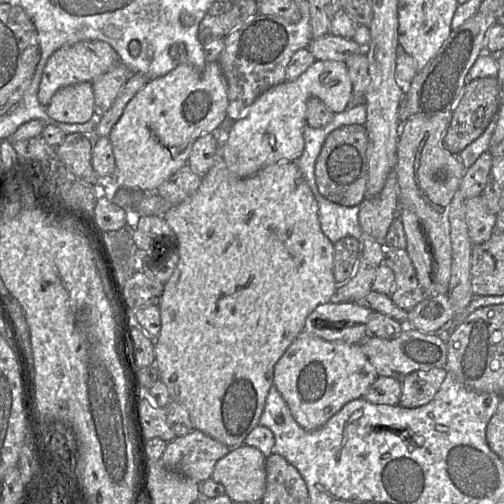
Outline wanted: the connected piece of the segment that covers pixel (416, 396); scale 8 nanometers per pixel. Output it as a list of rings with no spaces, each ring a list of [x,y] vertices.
[[[434,368],[405,376],[401,380],[399,405],[412,409],[428,404],[439,391],[446,375],[446,368]]]

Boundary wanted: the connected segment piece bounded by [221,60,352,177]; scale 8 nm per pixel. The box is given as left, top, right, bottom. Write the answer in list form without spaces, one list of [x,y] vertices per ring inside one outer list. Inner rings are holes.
[[[315,60],[296,79],[285,80],[259,95],[239,119],[230,123],[227,134],[221,138],[228,170],[235,176],[248,177],[271,164],[296,162],[304,149],[306,106],[311,97],[322,100],[334,114],[347,109],[352,97],[352,83],[346,63]]]

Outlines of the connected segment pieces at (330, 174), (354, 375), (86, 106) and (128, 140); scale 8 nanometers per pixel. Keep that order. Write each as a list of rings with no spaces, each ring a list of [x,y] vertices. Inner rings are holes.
[[[344,125],[328,134],[315,163],[316,183],[322,196],[342,206],[358,206],[363,201],[368,180],[367,145],[364,125]]]
[[[302,332],[276,363],[273,386],[281,394],[297,424],[307,431],[313,431],[322,427],[348,402],[364,398],[378,377],[360,344],[328,342]]]
[[[81,82],[59,89],[46,106],[55,121],[81,124],[94,118],[95,99],[90,82]]]
[[[217,61],[206,62],[203,69],[197,69],[188,62],[178,64],[172,71],[164,76],[149,80],[143,88],[141,88],[135,96],[126,105],[121,117],[112,127],[109,135],[107,136],[112,144],[113,153],[115,156],[116,167],[113,174],[107,179],[103,180],[99,186],[103,183],[104,186],[109,188],[132,188],[141,189],[143,191],[156,192],[156,189],[162,184],[168,177],[174,174],[178,169],[187,164],[187,160],[192,150],[192,146],[196,139],[204,133],[218,132],[218,128],[221,122],[226,119],[226,109],[228,106],[228,98],[226,91],[226,81],[222,74],[221,68]]]

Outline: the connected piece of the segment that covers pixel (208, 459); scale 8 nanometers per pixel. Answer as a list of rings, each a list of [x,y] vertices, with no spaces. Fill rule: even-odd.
[[[194,429],[168,442],[161,462],[166,469],[203,483],[211,478],[216,463],[230,450],[223,443]]]

